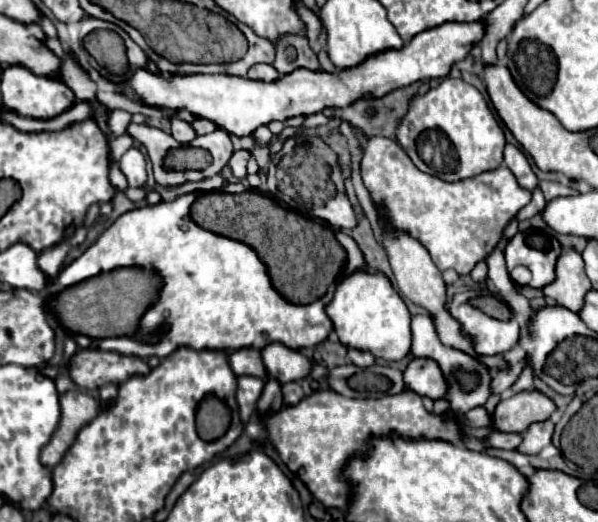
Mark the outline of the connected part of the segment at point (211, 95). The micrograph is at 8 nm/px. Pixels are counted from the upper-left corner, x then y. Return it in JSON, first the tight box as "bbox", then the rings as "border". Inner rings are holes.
{"bbox":[122,21,486,135],"border":[[[484,21],[472,23],[448,23],[436,29],[428,29],[418,33],[410,43],[402,49],[384,51],[368,57],[362,65],[354,69],[344,69],[340,75],[324,73],[324,71],[308,71],[296,69],[290,75],[280,77],[274,83],[252,81],[244,77],[232,75],[186,75],[166,79],[164,75],[154,75],[146,69],[132,71],[130,79],[122,83],[124,95],[130,99],[140,99],[152,107],[162,109],[188,109],[196,117],[216,121],[216,125],[232,135],[252,135],[260,125],[268,125],[270,121],[290,119],[296,115],[312,115],[320,113],[326,107],[348,107],[356,99],[364,95],[384,97],[392,89],[434,77],[446,77],[454,63],[462,61],[474,45],[486,33]]]}

